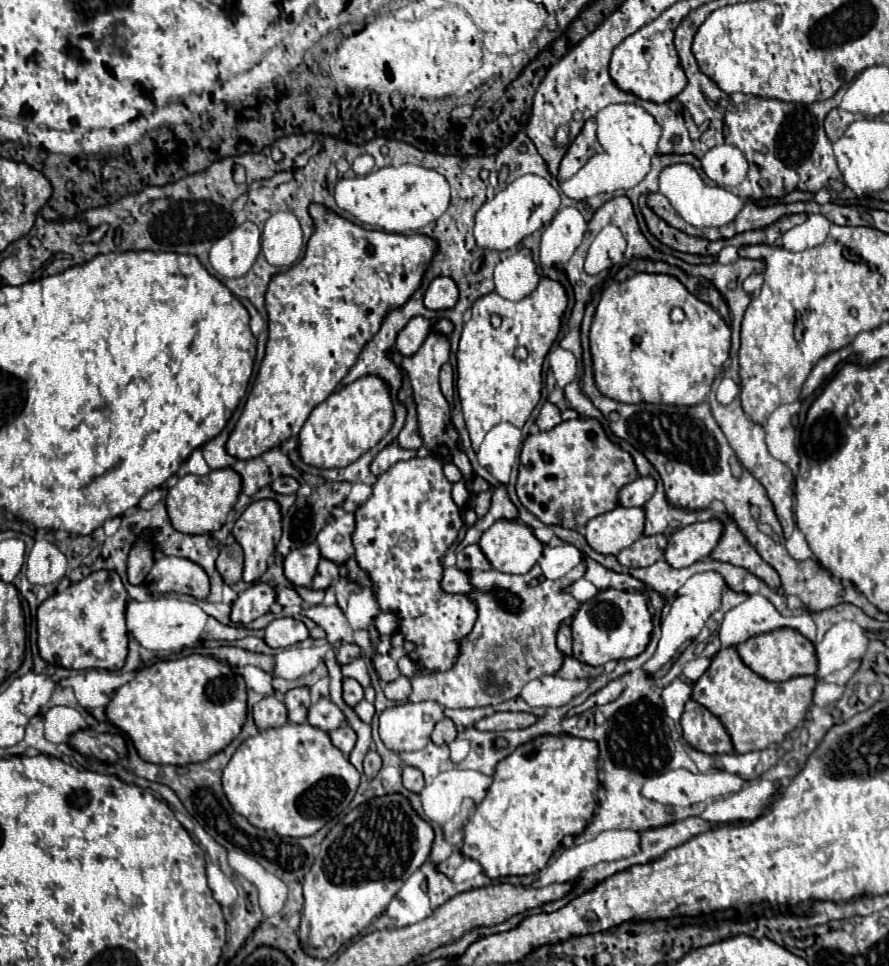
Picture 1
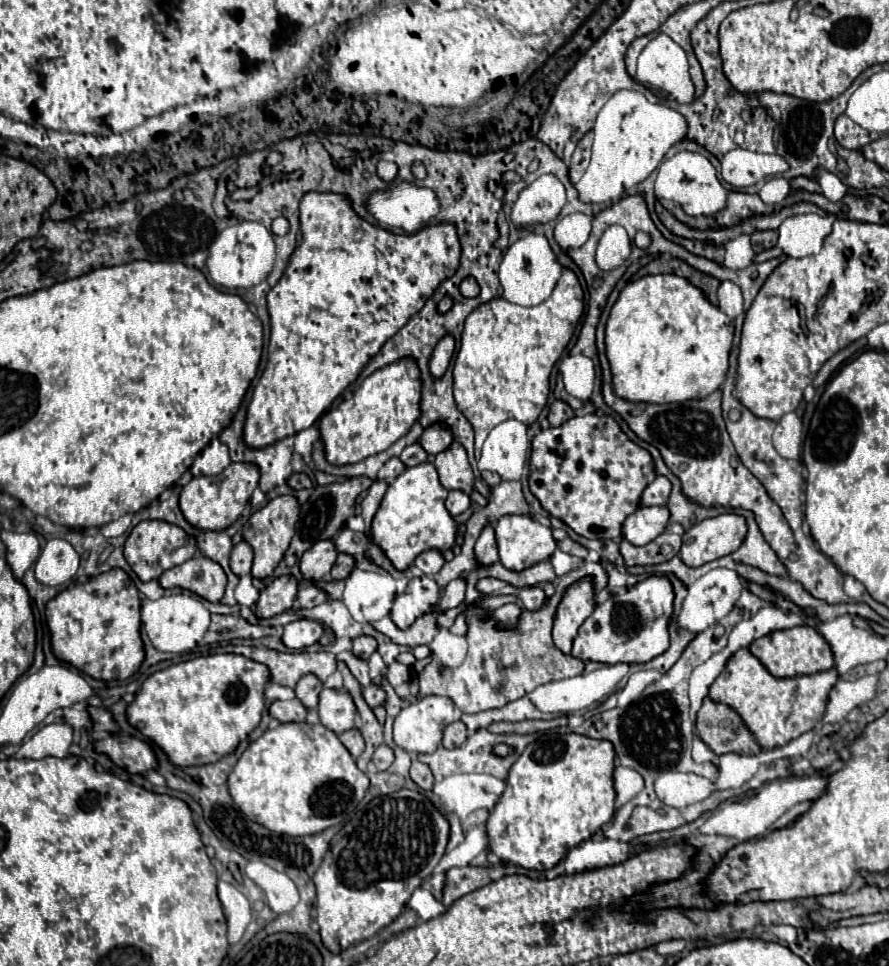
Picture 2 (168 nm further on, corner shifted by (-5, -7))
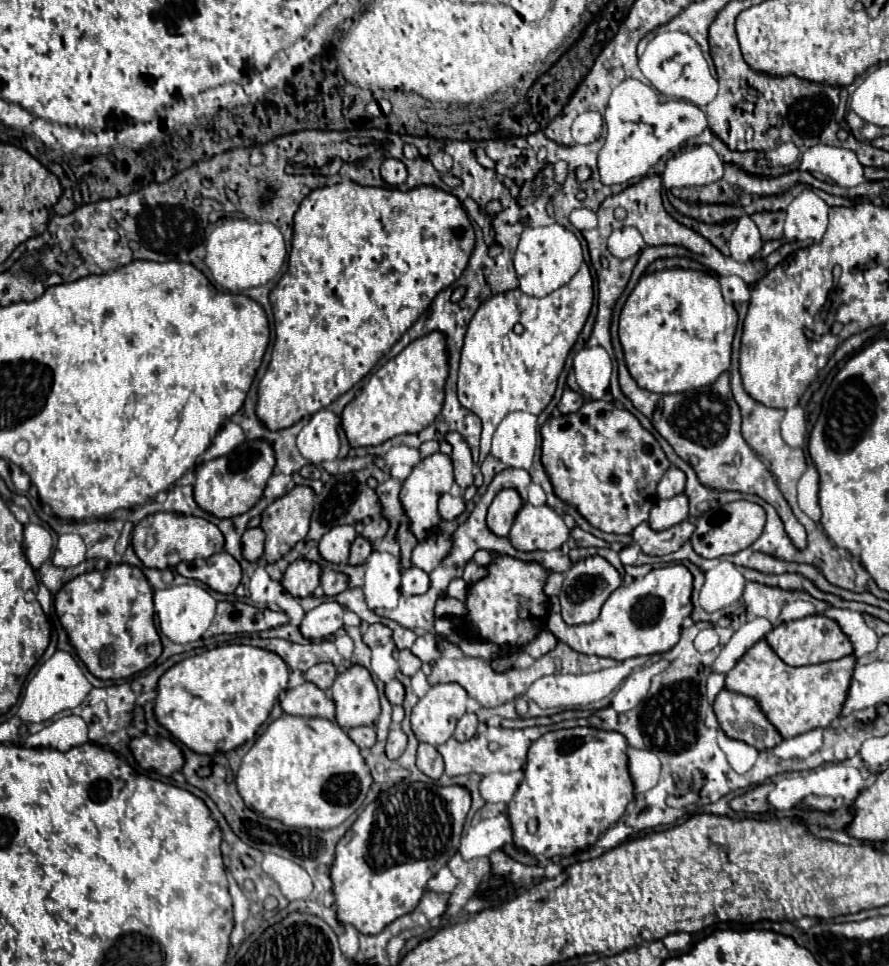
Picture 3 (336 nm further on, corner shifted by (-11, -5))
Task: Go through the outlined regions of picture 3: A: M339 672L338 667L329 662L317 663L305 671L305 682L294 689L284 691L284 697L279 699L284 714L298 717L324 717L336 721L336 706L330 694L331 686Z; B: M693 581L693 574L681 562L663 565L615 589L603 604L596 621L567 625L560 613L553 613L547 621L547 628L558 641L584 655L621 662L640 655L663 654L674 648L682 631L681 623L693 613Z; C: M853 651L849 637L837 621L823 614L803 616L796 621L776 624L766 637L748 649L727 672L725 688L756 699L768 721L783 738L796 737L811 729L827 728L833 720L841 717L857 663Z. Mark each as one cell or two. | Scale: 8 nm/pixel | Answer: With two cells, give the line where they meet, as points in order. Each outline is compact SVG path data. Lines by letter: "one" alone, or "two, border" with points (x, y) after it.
A: two, border (306, 680), (318, 686), (329, 692)
B: one
C: two, border (764, 637), (766, 642), (788, 664), (793, 666), (834, 660), (846, 654), (852, 654)

